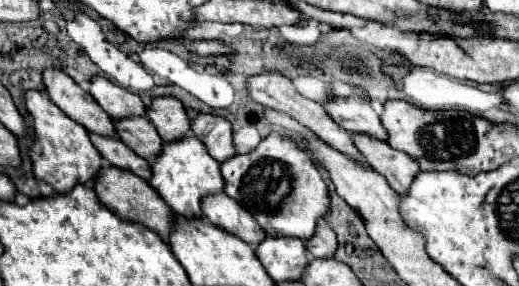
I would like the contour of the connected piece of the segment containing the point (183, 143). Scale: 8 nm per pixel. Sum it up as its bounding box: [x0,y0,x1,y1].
[148,134,224,218]

